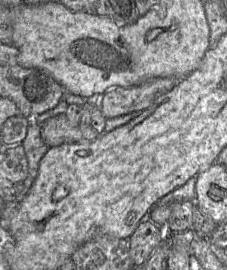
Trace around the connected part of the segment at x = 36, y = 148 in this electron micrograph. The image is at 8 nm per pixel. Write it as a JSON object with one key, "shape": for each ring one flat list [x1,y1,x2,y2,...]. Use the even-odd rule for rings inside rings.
{"shape":[[62,98,54,108,34,117,26,117,29,121,29,125,26,137,21,145,24,148,28,161,28,175,22,182,23,190,18,194,16,198,17,202,22,202,28,194,38,174,39,163,49,148,41,137,41,124,51,117,65,113,68,105,69,104]]}

